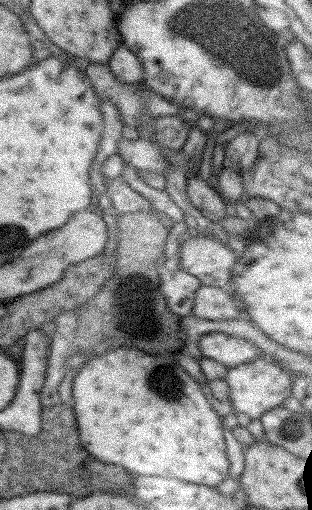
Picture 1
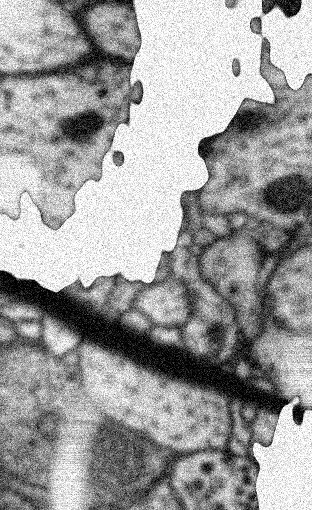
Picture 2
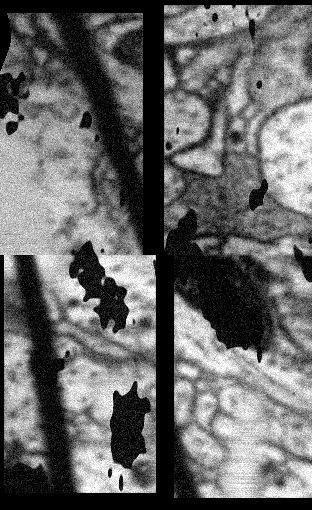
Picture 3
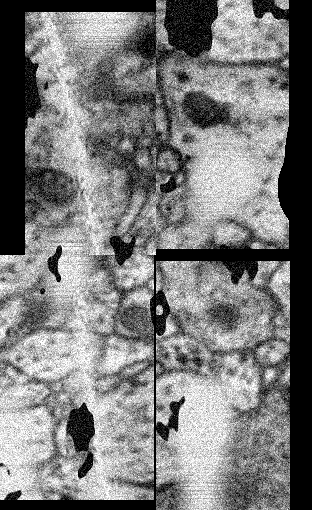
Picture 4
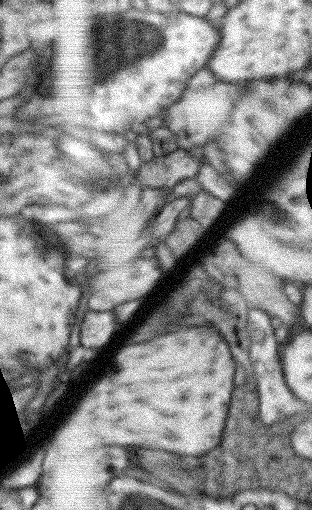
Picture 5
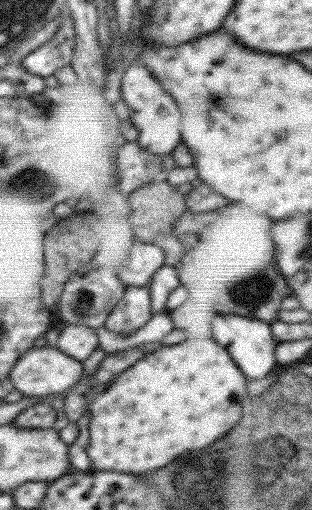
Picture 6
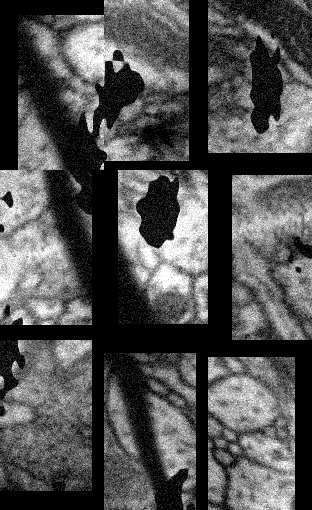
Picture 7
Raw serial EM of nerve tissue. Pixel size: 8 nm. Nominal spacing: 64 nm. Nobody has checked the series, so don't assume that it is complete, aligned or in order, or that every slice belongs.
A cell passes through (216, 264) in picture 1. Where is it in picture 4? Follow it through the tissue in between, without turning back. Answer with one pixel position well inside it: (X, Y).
(129, 268)

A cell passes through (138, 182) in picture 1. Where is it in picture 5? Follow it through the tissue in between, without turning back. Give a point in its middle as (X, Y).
(162, 225)

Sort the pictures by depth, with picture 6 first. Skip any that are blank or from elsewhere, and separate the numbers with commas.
6, 2, 4, 7, 5, 1, 3

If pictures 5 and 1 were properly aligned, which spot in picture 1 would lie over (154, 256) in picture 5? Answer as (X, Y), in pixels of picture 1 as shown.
(182, 240)

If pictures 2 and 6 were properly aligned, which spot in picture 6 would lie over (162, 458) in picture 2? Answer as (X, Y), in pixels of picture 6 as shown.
(160, 479)

